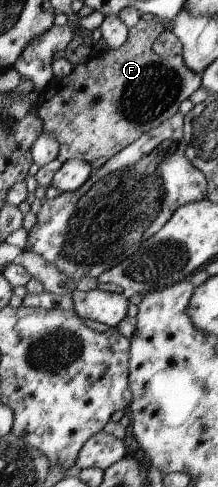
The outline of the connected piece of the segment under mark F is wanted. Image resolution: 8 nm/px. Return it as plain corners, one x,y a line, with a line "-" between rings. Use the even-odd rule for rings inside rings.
140,18
137,23
134,24
134,26
127,28
127,37
122,46
119,46
116,49
107,49
99,54
92,54
84,62
73,67
73,69
66,76
64,76
64,78
48,81
46,88
38,93
39,98
34,104
34,114
36,114
40,119
42,132
44,134
52,134
52,138
54,138
56,142
59,142
59,150
56,153
56,162
50,161
50,164
45,164
36,171
37,186
48,187
50,180
52,180
52,176
54,176
54,172
56,172
56,170
62,166
62,163
66,162
68,159
80,159
84,162
90,163
95,158
108,159
111,156
114,156
114,154
132,144
132,142
134,142
137,138
140,138
145,132
156,128
156,126
162,124
164,120
168,120
168,118
174,116
176,111
178,111
178,105
180,102
182,102
182,100
188,99
188,96
190,96
190,94
192,94
192,92
199,87
200,75
190,72
190,70
186,68
184,62
182,62
181,56
164,57
157,55
152,50
152,43
167,26
168,25
165,25
159,19
154,18
150,21
146,21

